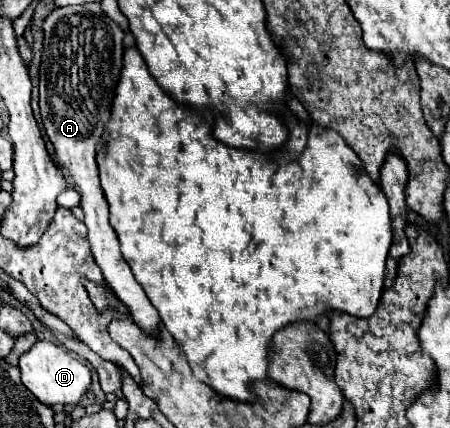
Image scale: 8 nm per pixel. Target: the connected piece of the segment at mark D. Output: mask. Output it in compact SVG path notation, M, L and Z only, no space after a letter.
M37 341L27 353L23 353L19 357L19 369L23 385L45 405L77 405L91 389L89 367L51 341Z

